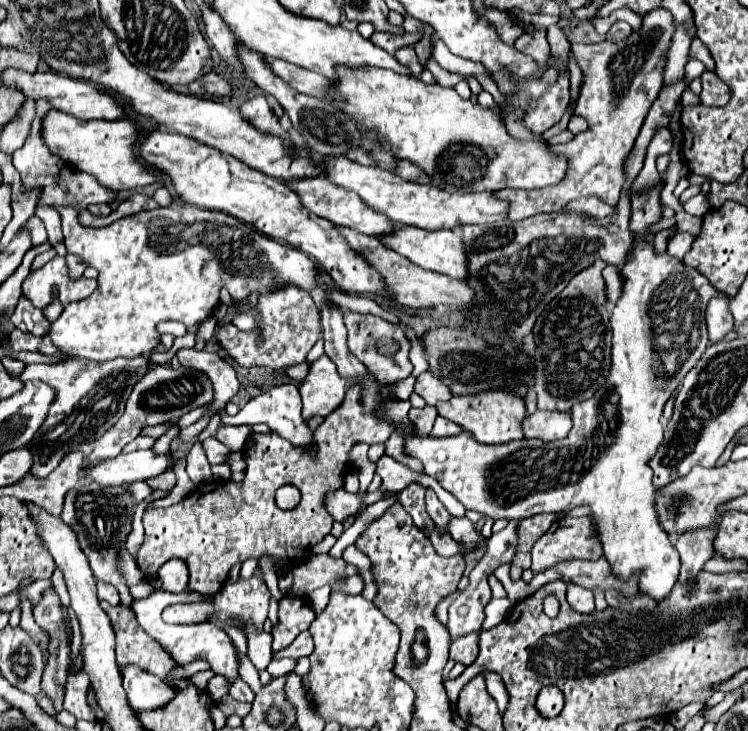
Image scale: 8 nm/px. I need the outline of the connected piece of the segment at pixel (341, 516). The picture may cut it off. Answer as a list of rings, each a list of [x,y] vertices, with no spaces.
[[[381,486],[379,492],[367,492],[365,496],[357,496],[357,494],[349,494],[345,488],[337,488],[335,492],[327,492],[327,496],[325,496],[325,508],[327,508],[327,512],[335,520],[343,522],[347,516],[355,514],[363,502],[365,504],[373,504],[373,502],[381,500],[381,496],[383,496],[385,490],[389,490],[389,488]]]

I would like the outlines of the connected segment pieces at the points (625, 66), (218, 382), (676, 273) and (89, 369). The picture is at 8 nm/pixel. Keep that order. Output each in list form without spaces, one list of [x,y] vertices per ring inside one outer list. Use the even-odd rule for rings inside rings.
[[[657,8],[643,18],[643,26],[633,32],[625,42],[599,42],[599,44],[571,44],[575,62],[581,68],[583,84],[575,114],[583,116],[589,128],[577,134],[571,142],[550,145],[549,151],[563,154],[568,160],[565,178],[541,190],[497,190],[495,196],[509,202],[507,218],[517,222],[541,212],[565,210],[571,200],[581,196],[597,196],[609,206],[615,206],[623,188],[623,160],[635,144],[639,126],[647,116],[655,96],[663,88],[665,52],[673,38],[673,16],[665,8]]]
[[[181,348],[181,350],[177,350],[175,356],[179,358],[179,362],[183,366],[197,368],[197,370],[205,372],[211,378],[213,388],[215,388],[211,414],[225,408],[225,404],[239,392],[237,374],[235,374],[235,370],[233,370],[233,366],[227,358],[221,358],[215,352],[195,350],[195,348]]]
[[[659,190],[645,192],[641,196],[633,196],[631,200],[631,230],[635,234],[635,246],[629,256],[629,262],[621,268],[623,274],[623,296],[611,312],[611,328],[613,328],[613,354],[611,354],[611,374],[605,386],[601,386],[593,398],[575,404],[571,408],[573,428],[567,438],[555,442],[539,442],[539,440],[515,440],[507,444],[487,446],[479,444],[471,432],[461,432],[457,436],[447,438],[431,438],[431,436],[415,436],[415,428],[409,420],[408,400],[391,400],[383,396],[383,386],[367,374],[363,362],[359,362],[347,348],[347,329],[343,324],[341,310],[325,304],[321,308],[321,324],[323,324],[323,340],[325,354],[336,364],[339,376],[343,378],[361,378],[357,386],[363,392],[363,406],[375,418],[391,420],[395,424],[395,432],[403,438],[403,452],[407,456],[419,458],[429,476],[433,476],[447,492],[451,492],[465,508],[477,510],[489,518],[507,518],[519,520],[525,516],[535,516],[541,512],[567,512],[577,506],[587,506],[591,510],[591,522],[595,526],[595,536],[603,546],[603,558],[611,566],[611,574],[627,582],[633,574],[637,576],[637,590],[641,594],[651,596],[655,602],[665,600],[679,576],[679,552],[669,542],[665,530],[661,530],[657,514],[655,514],[655,488],[653,488],[653,472],[649,466],[651,456],[655,456],[661,440],[663,426],[659,422],[665,402],[671,394],[681,386],[685,374],[695,366],[701,354],[707,348],[707,326],[705,326],[705,308],[711,298],[723,296],[717,288],[711,288],[709,280],[703,274],[687,268],[681,260],[669,254],[655,254],[653,244],[649,242],[647,226],[661,220],[661,204]]]
[[[71,358],[65,364],[27,364],[19,379],[23,381],[43,380],[55,388],[55,400],[51,402],[47,420],[43,428],[35,432],[35,440],[31,440],[29,448],[33,454],[31,474],[45,478],[51,470],[59,466],[59,462],[73,450],[77,450],[85,442],[93,442],[103,436],[107,428],[111,428],[119,416],[123,414],[125,402],[131,394],[135,382],[147,370],[147,358],[115,358],[105,362],[91,362],[83,358]]]

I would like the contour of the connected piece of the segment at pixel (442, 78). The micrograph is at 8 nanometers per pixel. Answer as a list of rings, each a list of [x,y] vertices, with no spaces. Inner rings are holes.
[[[433,60],[427,62],[427,68],[429,68],[429,72],[435,76],[435,80],[437,80],[439,86],[455,86],[459,80],[463,80],[459,74],[451,74],[451,72],[439,68],[439,64],[435,64]]]

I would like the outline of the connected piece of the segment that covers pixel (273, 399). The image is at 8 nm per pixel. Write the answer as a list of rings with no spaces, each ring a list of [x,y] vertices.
[[[281,384],[275,386],[263,394],[259,394],[257,398],[253,398],[249,404],[245,404],[237,416],[221,416],[223,424],[231,424],[231,426],[255,426],[255,424],[267,424],[275,434],[279,434],[282,438],[288,440],[299,448],[307,448],[307,452],[311,452],[311,456],[315,456],[315,444],[311,444],[311,436],[313,432],[307,428],[305,431],[299,431],[299,425],[305,424],[301,418],[301,394],[297,384]]]

